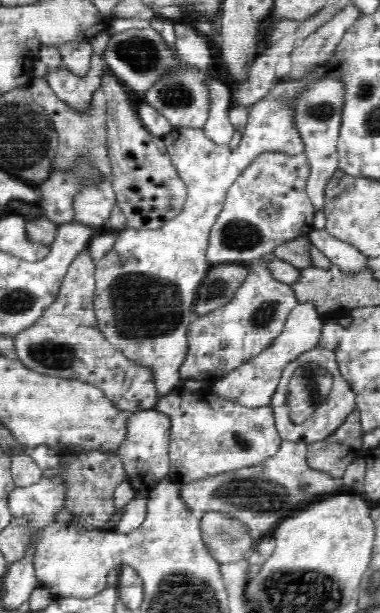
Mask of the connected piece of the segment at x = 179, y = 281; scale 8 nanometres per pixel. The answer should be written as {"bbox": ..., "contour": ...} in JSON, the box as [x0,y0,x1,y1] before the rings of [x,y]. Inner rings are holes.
{"bbox":[93,67,324,397],"contour":[[[323,67],[315,69],[312,74],[306,74],[294,81],[279,80],[269,94],[249,107],[249,120],[245,126],[245,133],[238,147],[229,149],[229,145],[213,142],[202,129],[173,128],[162,138],[172,165],[177,169],[179,176],[187,187],[187,198],[183,208],[175,218],[165,222],[165,226],[157,230],[147,227],[123,227],[118,231],[117,242],[113,250],[98,259],[94,274],[93,310],[97,319],[97,326],[105,339],[117,348],[129,361],[141,369],[151,371],[153,382],[160,397],[181,388],[184,380],[180,369],[188,356],[188,328],[194,318],[179,318],[179,316],[195,316],[194,306],[198,299],[198,290],[204,281],[205,275],[211,268],[206,259],[210,230],[222,211],[227,192],[238,175],[253,162],[254,158],[263,153],[283,153],[286,156],[295,156],[305,152],[305,145],[294,128],[290,100],[294,94],[305,85],[317,82],[324,76]]]}

